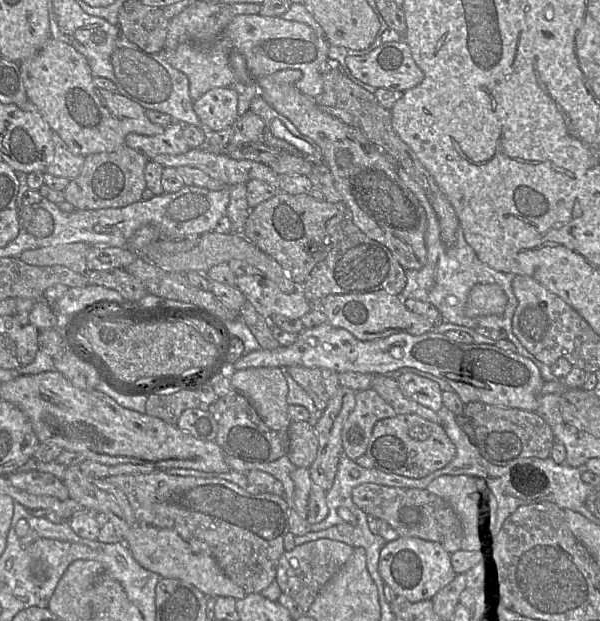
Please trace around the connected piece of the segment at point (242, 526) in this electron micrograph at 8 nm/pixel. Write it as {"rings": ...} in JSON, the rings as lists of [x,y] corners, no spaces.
{"rings":[[[154,470],[152,472],[143,474],[116,475],[101,479],[106,479],[108,482],[112,483],[125,493],[135,516],[140,522],[149,526],[167,528],[176,531],[190,545],[194,552],[205,553],[212,556],[223,572],[234,583],[240,586],[247,595],[252,593],[261,593],[273,581],[276,580],[277,565],[280,557],[285,552],[284,537],[289,532],[288,503],[284,498],[269,492],[262,494],[250,494],[246,491],[246,489],[241,488],[237,484],[217,477],[200,478],[192,476],[170,475],[166,472],[166,470]]]}

